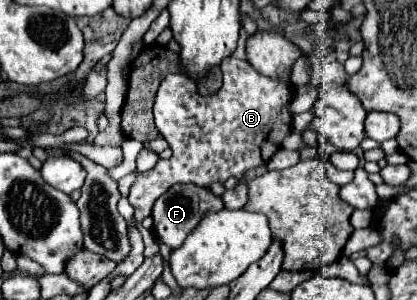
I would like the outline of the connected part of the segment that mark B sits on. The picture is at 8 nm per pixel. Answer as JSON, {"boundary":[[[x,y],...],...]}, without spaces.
{"boundary":[[[236,57],[224,59],[220,63],[224,83],[214,95],[200,95],[196,91],[196,83],[186,75],[166,75],[160,83],[154,103],[154,119],[158,129],[164,137],[172,137],[172,151],[174,155],[168,161],[158,161],[152,171],[140,173],[130,189],[130,205],[134,207],[134,223],[140,223],[144,217],[150,215],[154,201],[166,193],[176,183],[194,183],[200,187],[210,187],[214,181],[226,181],[234,175],[238,181],[244,177],[244,171],[250,167],[266,165],[270,157],[282,149],[282,139],[290,133],[292,115],[288,111],[290,101],[294,99],[294,89],[286,83],[278,83],[276,79],[268,79],[260,75],[248,61],[240,61]]]}

